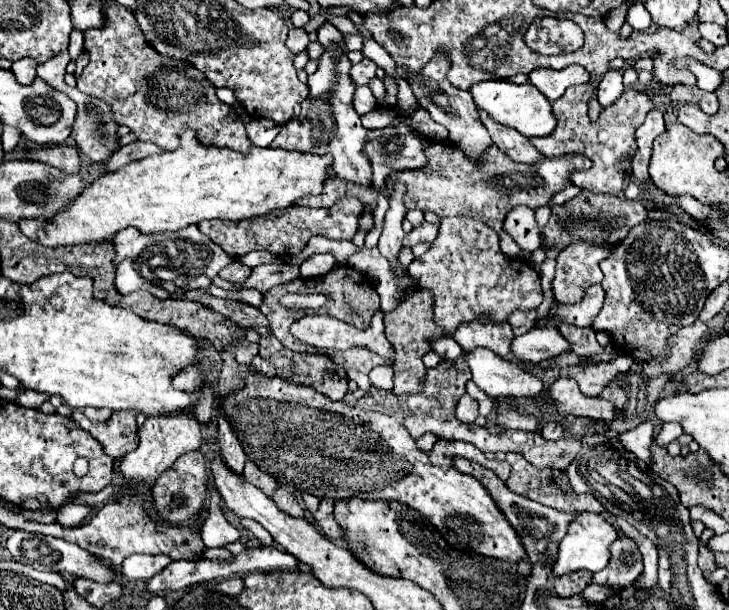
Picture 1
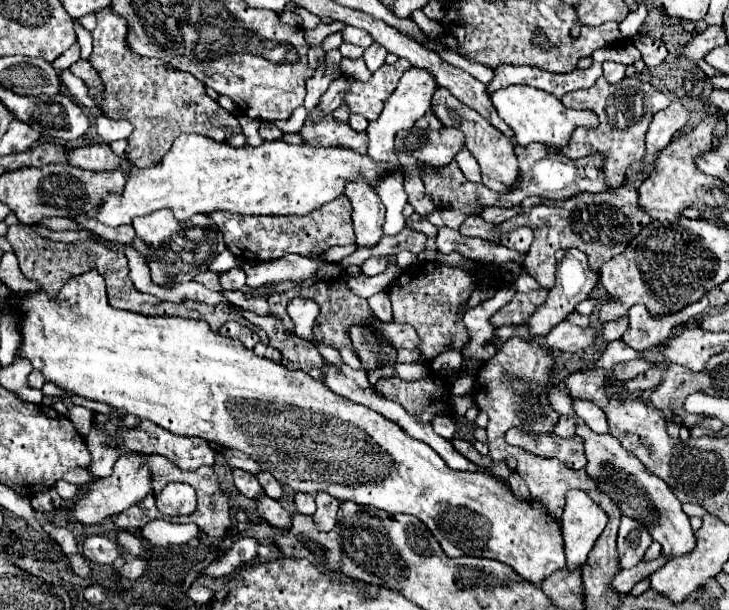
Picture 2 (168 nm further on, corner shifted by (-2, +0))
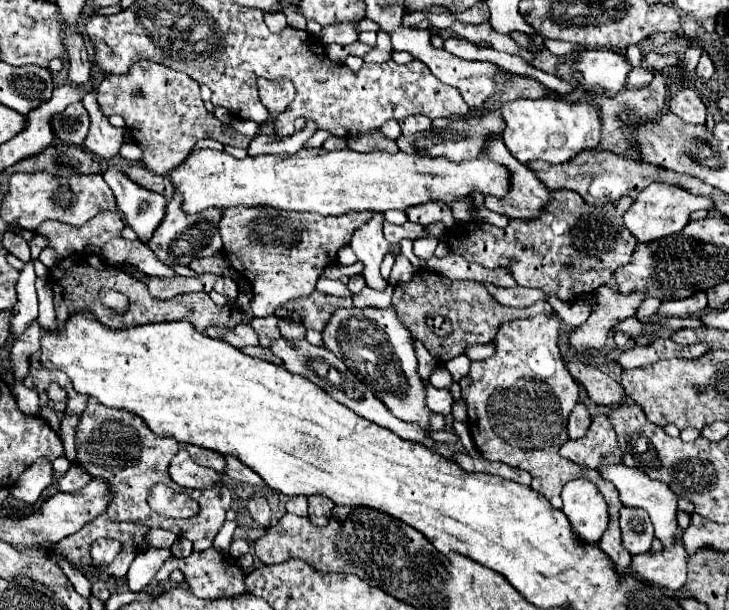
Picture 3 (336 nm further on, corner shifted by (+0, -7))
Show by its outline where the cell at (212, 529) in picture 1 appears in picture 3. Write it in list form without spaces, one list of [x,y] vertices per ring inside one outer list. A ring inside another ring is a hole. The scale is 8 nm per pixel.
[[[151,529],[145,537],[145,543],[149,547],[157,547],[157,549],[171,549],[171,545],[175,541],[177,541],[177,535],[167,529]]]

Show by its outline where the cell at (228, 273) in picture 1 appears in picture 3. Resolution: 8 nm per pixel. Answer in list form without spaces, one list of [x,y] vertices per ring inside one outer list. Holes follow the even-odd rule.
[[[219,277],[215,283],[215,291],[229,299],[237,299],[237,295],[239,295],[239,287],[231,277]]]

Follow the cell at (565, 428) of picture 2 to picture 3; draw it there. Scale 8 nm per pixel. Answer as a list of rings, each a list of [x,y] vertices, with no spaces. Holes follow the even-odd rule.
[[[577,405],[571,415],[569,415],[569,423],[567,423],[567,435],[569,439],[581,439],[591,423],[591,415],[587,411],[585,405]]]

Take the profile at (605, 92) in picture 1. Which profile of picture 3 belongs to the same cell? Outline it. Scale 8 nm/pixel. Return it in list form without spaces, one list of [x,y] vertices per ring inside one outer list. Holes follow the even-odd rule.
[[[581,51],[573,53],[581,57],[581,63],[575,67],[561,65],[559,67],[559,77],[561,79],[571,79],[573,71],[581,71],[583,79],[579,85],[583,85],[587,91],[597,85],[601,87],[607,95],[619,93],[627,85],[627,73],[631,71],[631,63],[627,63],[621,55],[611,53],[611,51]]]

